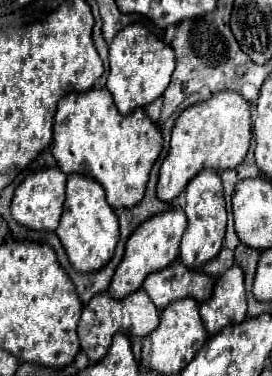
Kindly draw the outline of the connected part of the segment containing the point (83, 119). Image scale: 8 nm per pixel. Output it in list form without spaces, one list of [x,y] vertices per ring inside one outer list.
[[[106,88],[90,90],[84,94],[72,92],[66,98],[62,98],[58,104],[58,110],[54,116],[52,156],[56,158],[64,174],[82,174],[102,184],[108,204],[112,208],[130,208],[142,200],[150,170],[160,152],[162,152],[162,134],[156,128],[156,124],[146,116],[146,112],[138,108],[138,110],[132,110],[130,114],[120,114],[118,108],[114,106],[112,94]]]

